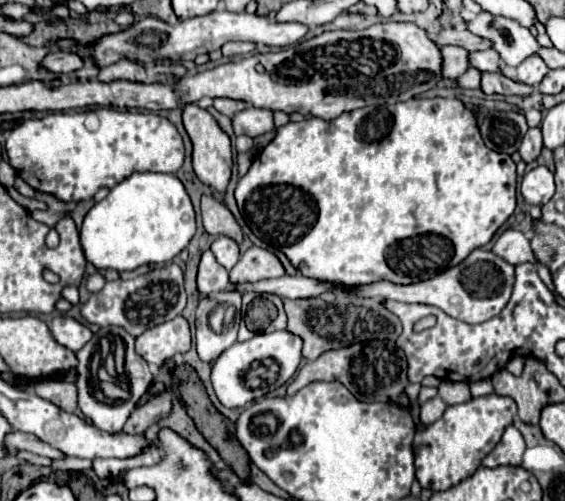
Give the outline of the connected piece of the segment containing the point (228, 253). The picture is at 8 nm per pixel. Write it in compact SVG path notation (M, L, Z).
M217 237L213 243L211 243L211 251L215 255L215 259L227 269L231 271L233 265L237 263L239 259L239 245L235 241L231 241L229 237Z

